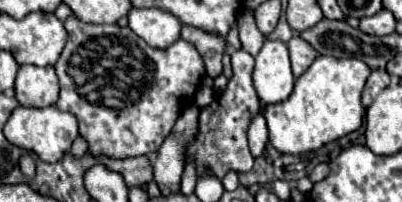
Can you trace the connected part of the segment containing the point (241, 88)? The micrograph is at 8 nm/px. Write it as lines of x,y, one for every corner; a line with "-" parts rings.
231,50
231,64
233,64
233,76
229,78
225,90
219,92
209,106
201,108
197,132
187,142
187,148
185,148
185,158
187,162
195,164
197,178
211,174
223,180
225,174
231,170
251,172
253,168
253,156
249,152
249,142
247,142
247,126
251,124
251,118
255,118
255,114
261,114
263,110
263,104
251,82
255,60
245,50

